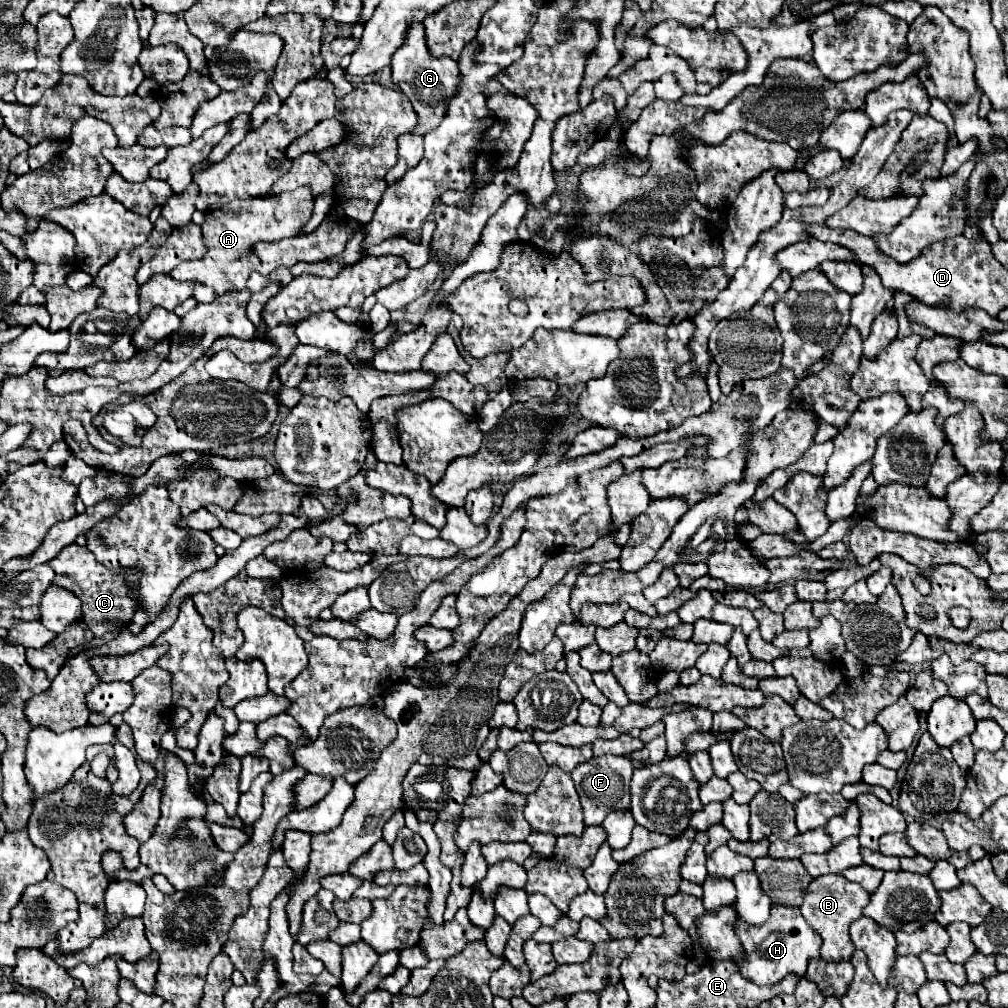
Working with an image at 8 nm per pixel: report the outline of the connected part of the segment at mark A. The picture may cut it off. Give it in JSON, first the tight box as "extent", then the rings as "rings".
{"extent":[171,186,315,332],"rings":[[[301,186],[293,192],[283,192],[277,196],[263,196],[263,198],[249,198],[249,200],[233,200],[225,208],[217,212],[207,212],[203,222],[203,240],[207,246],[207,254],[195,262],[183,262],[173,268],[171,276],[179,280],[195,280],[195,298],[197,302],[213,302],[217,296],[223,296],[231,290],[249,290],[251,300],[247,302],[247,316],[255,324],[267,332],[267,324],[261,318],[261,312],[271,296],[275,296],[293,274],[287,266],[277,268],[275,272],[263,276],[257,268],[261,268],[261,260],[253,254],[253,246],[261,240],[283,240],[297,236],[303,226],[309,222],[313,214],[315,198],[309,186]]]}

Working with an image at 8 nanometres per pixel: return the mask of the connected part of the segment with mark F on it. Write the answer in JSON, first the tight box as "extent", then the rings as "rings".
{"extent":[571,756,633,826],"rings":[[[593,756],[591,760],[579,764],[573,772],[571,778],[575,782],[581,806],[583,806],[583,820],[585,826],[597,826],[605,820],[605,816],[611,810],[621,810],[629,812],[629,784],[631,784],[631,774],[633,774],[633,764],[625,756]]]}

